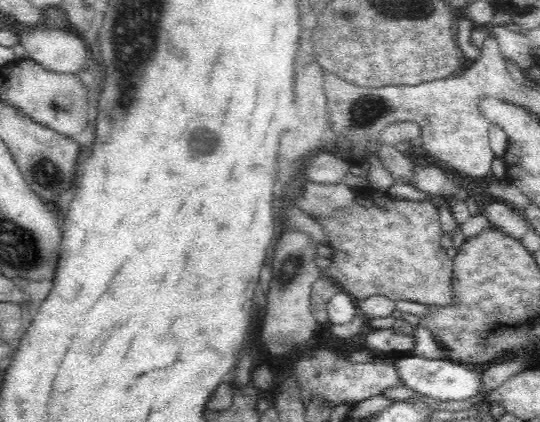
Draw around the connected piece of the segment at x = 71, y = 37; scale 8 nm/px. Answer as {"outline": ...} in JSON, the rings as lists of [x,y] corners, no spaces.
{"outline":[[[38,27],[20,35],[18,43],[30,59],[48,71],[76,75],[88,69],[88,49],[82,35]]]}

